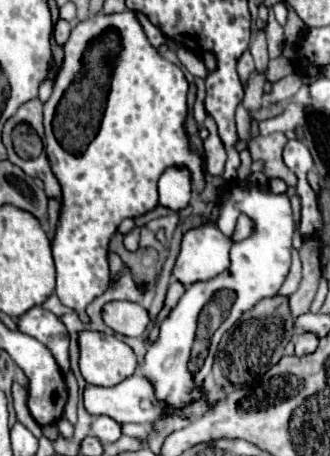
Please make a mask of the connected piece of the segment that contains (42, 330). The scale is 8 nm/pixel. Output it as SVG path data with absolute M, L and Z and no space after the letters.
M38 305L38 307L28 309L24 315L20 315L16 319L16 325L18 325L18 331L44 343L50 349L52 357L56 359L62 375L68 373L68 369L70 369L68 333L66 333L66 327L62 325L62 321L54 313L42 309Z

